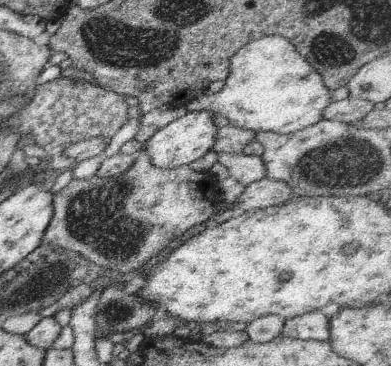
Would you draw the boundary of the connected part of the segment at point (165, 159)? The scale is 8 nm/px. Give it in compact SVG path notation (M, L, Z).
M190 111L156 131L150 139L143 143L144 151L150 153L152 165L156 165L158 168L166 167L166 169L188 166L212 150L216 143L216 133L218 133L212 112L214 111Z

